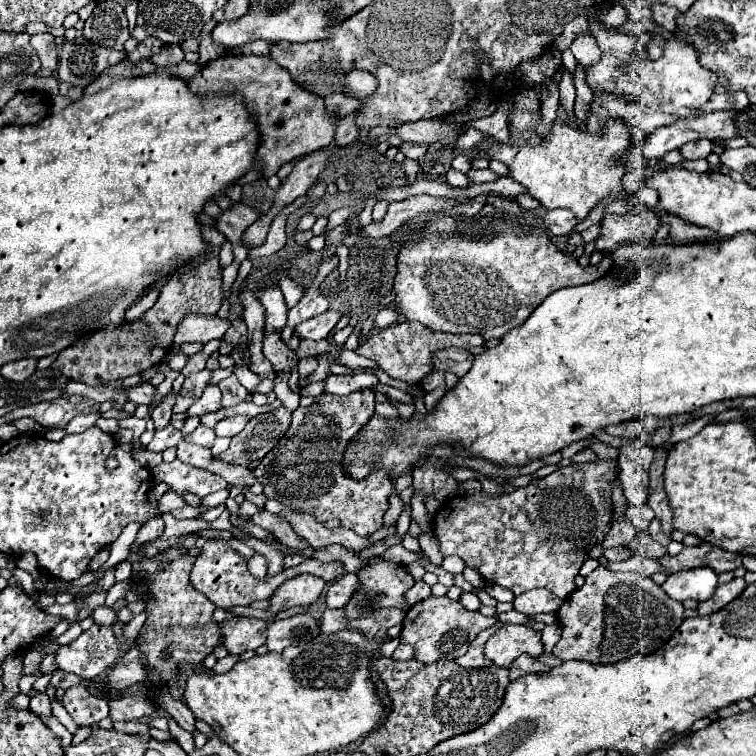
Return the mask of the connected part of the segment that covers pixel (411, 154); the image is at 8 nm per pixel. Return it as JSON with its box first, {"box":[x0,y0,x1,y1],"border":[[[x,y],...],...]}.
{"box":[399,142,428,160],"border":[[[404,142],[403,145],[399,147],[399,150],[404,153],[404,155],[413,160],[422,159],[428,147],[426,145],[418,145],[410,142]]]}

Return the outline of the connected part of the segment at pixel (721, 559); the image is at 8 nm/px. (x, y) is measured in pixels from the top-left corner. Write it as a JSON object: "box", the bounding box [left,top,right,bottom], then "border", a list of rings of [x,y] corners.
{"box":[658,542,742,574],"border":[[[702,542],[698,546],[686,548],[678,556],[664,554],[658,560],[658,564],[664,568],[666,574],[674,574],[674,572],[688,570],[688,568],[700,568],[700,566],[708,566],[716,574],[722,574],[722,572],[730,572],[730,570],[736,570],[738,566],[742,566],[742,556],[716,548],[708,542]]]}

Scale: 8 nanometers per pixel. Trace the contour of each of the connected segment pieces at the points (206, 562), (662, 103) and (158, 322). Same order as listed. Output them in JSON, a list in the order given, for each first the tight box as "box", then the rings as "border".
[{"box":[190,540,344,608],"border":[[[208,540],[204,552],[194,562],[190,582],[198,592],[204,592],[218,608],[234,608],[234,606],[250,606],[254,600],[270,598],[286,580],[290,580],[290,578],[294,578],[298,574],[314,574],[314,576],[324,578],[326,582],[332,582],[334,578],[342,576],[342,572],[344,572],[344,564],[340,564],[340,562],[322,564],[322,562],[310,558],[304,564],[294,566],[294,568],[286,568],[284,572],[280,572],[280,574],[276,574],[272,578],[260,578],[258,580],[248,572],[246,560],[240,554],[236,554],[228,546],[226,540]]]},{"box":[586,38,716,118],"border":[[[680,38],[674,40],[666,40],[664,46],[664,56],[656,62],[652,60],[642,60],[636,52],[634,52],[634,60],[632,64],[626,66],[626,72],[618,72],[616,70],[616,60],[614,56],[602,56],[600,62],[596,66],[590,66],[586,72],[586,82],[592,88],[594,94],[598,92],[612,92],[616,96],[622,96],[626,100],[638,102],[642,106],[648,106],[652,110],[660,110],[664,114],[672,114],[676,118],[696,118],[702,114],[702,106],[710,100],[710,96],[714,94],[714,86],[716,86],[716,72],[706,70],[700,62],[698,62],[698,54],[692,46],[684,44]]]},{"box":[52,254,222,386],"border":[[[212,254],[204,262],[196,264],[192,272],[170,276],[158,296],[158,302],[140,320],[84,334],[76,344],[62,350],[52,366],[60,368],[60,372],[64,372],[64,376],[70,380],[78,380],[88,386],[100,386],[110,380],[122,380],[126,376],[140,374],[154,364],[160,364],[172,346],[172,336],[180,320],[184,320],[188,314],[214,316],[218,312],[222,302],[220,278],[222,272],[218,256]]]}]

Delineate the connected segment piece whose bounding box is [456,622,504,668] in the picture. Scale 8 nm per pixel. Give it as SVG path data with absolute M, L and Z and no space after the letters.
M498 622L498 624L494 624L494 628L486 628L486 630L482 630L482 632L472 640L468 652L456 660L456 664L464 666L464 668L480 668L480 666L488 666L490 662L484 660L484 654L482 654L484 644L486 644L486 640L488 640L498 628L502 628L502 626L504 626L504 622Z

